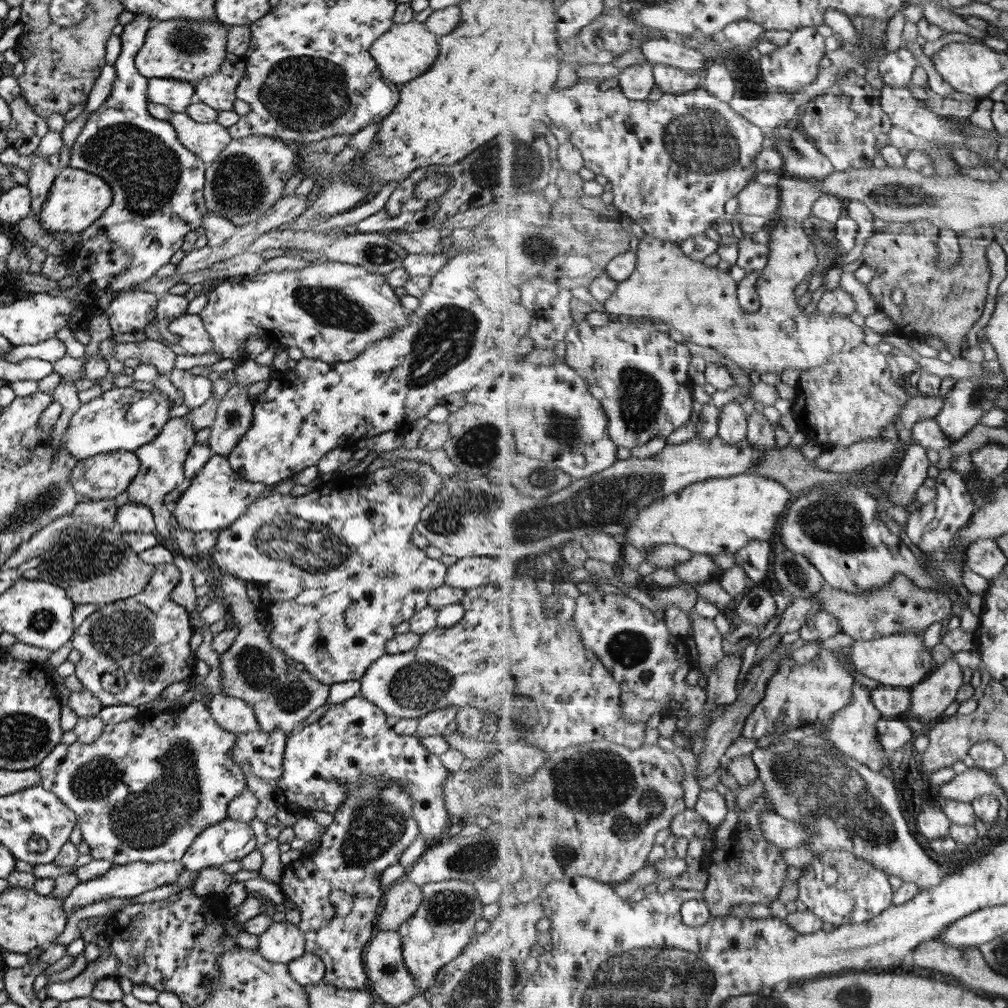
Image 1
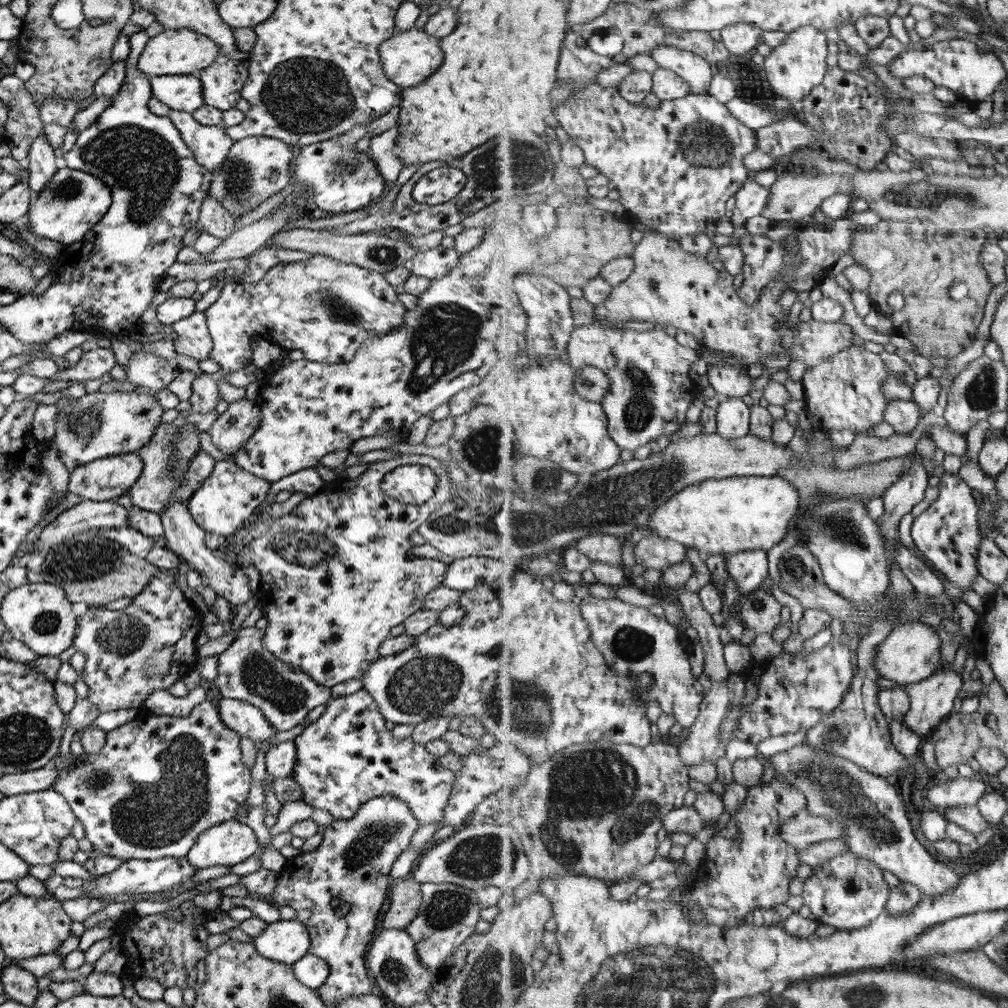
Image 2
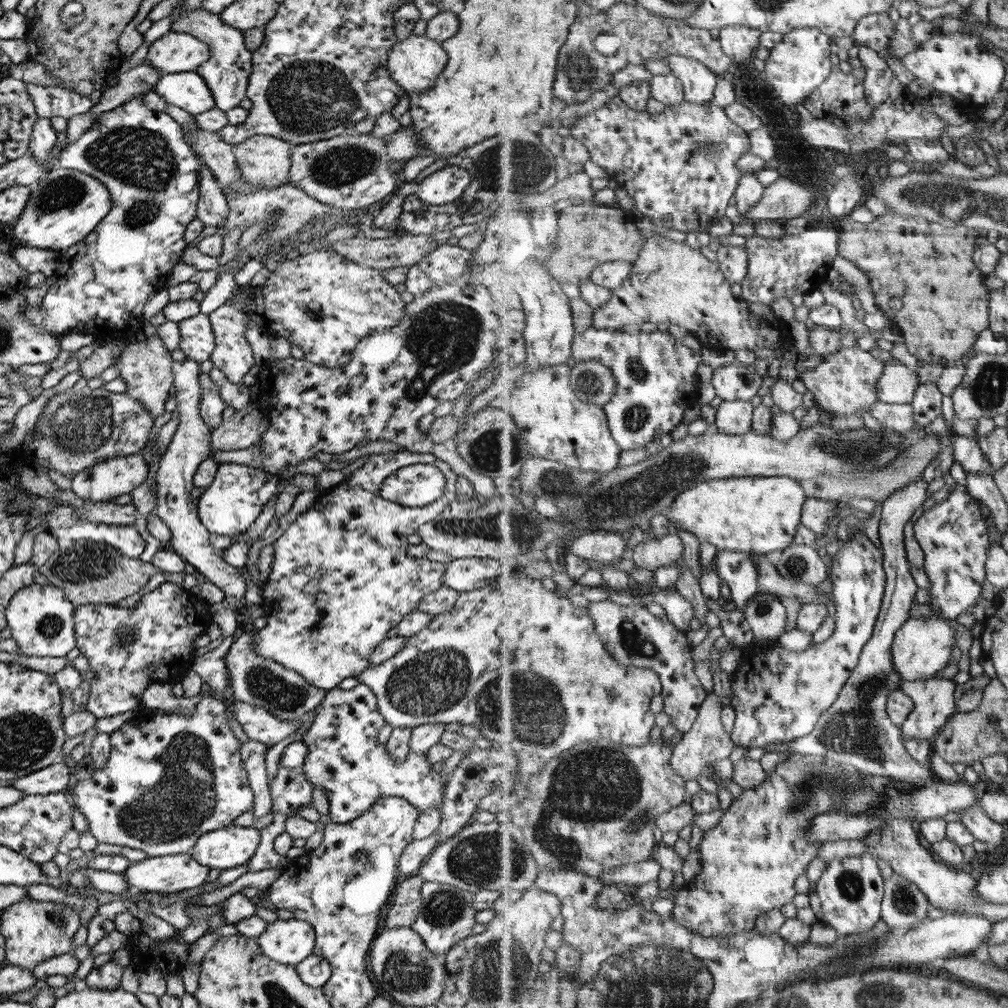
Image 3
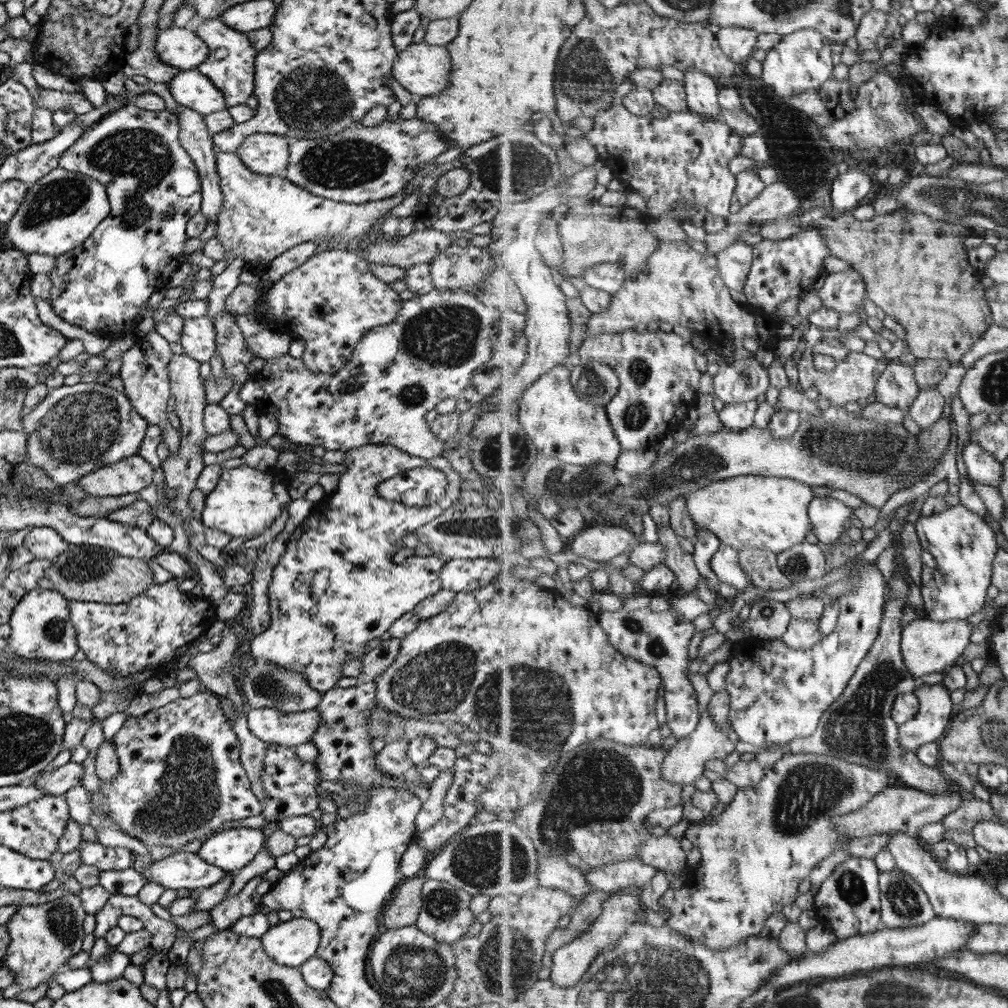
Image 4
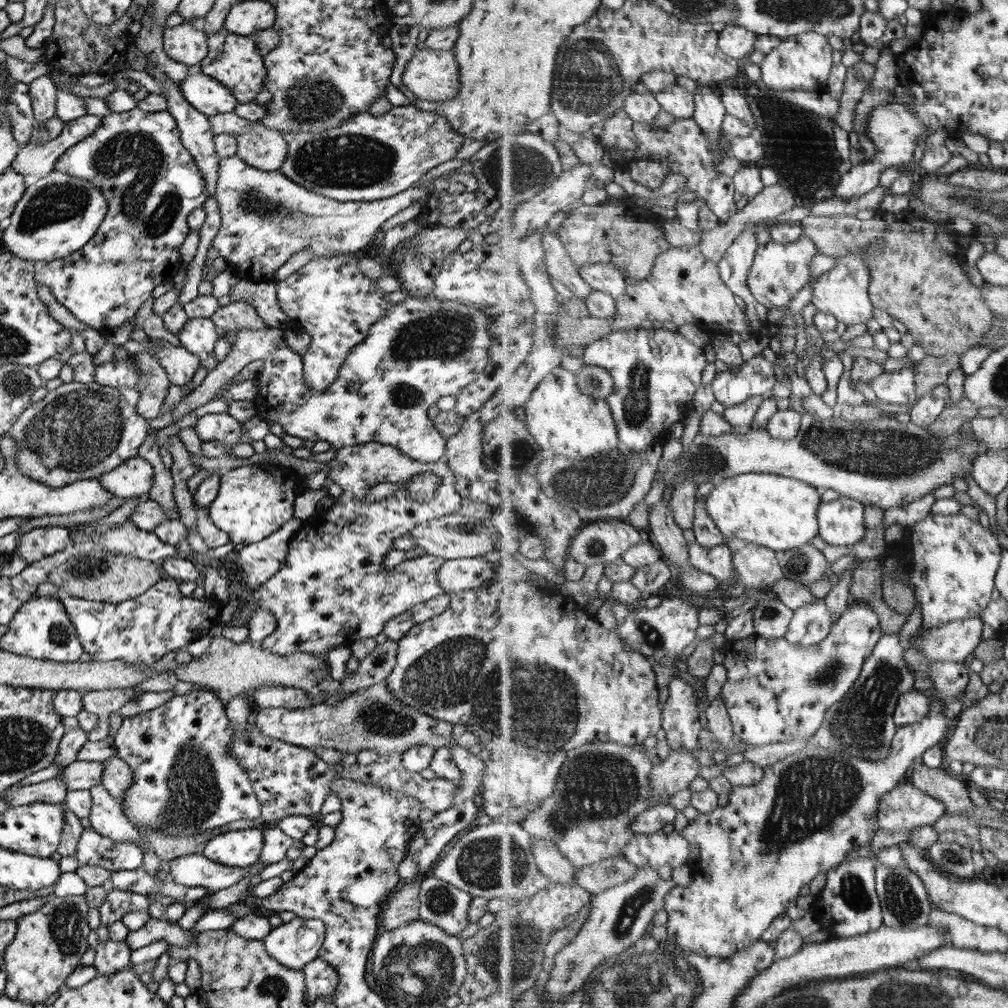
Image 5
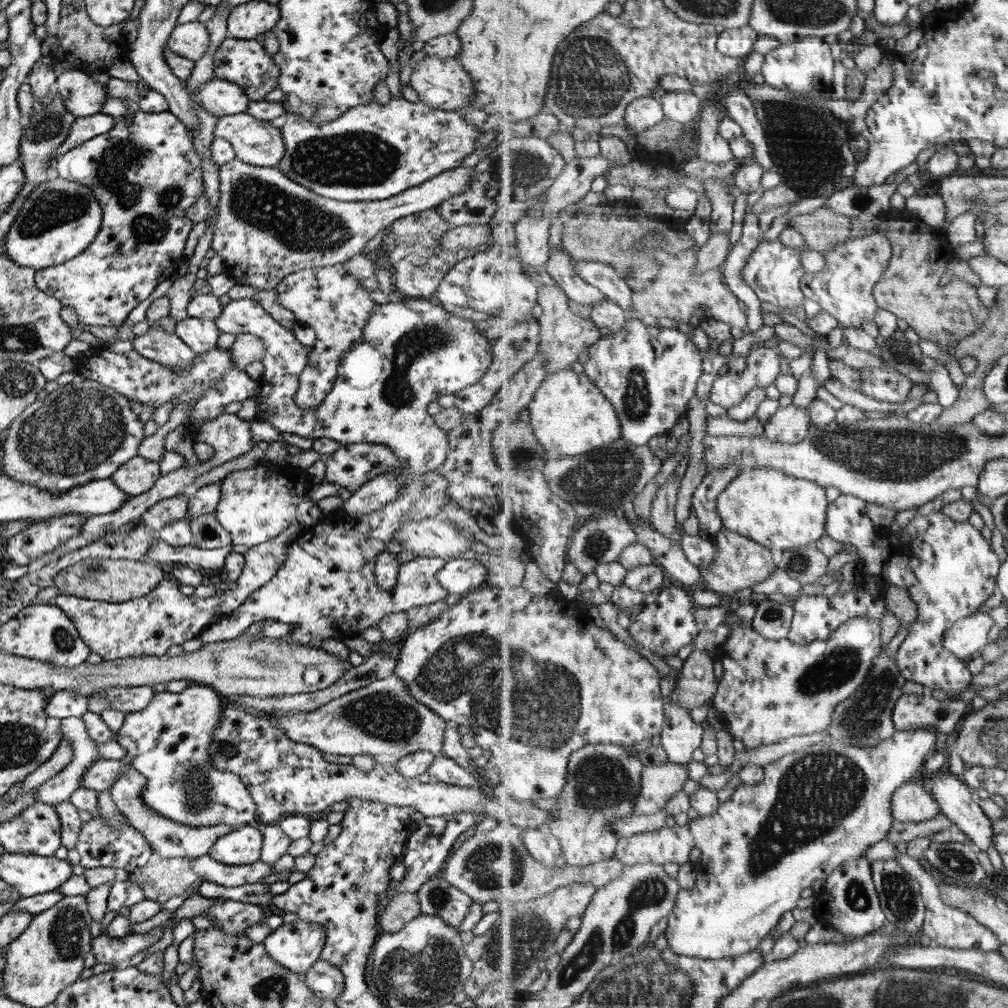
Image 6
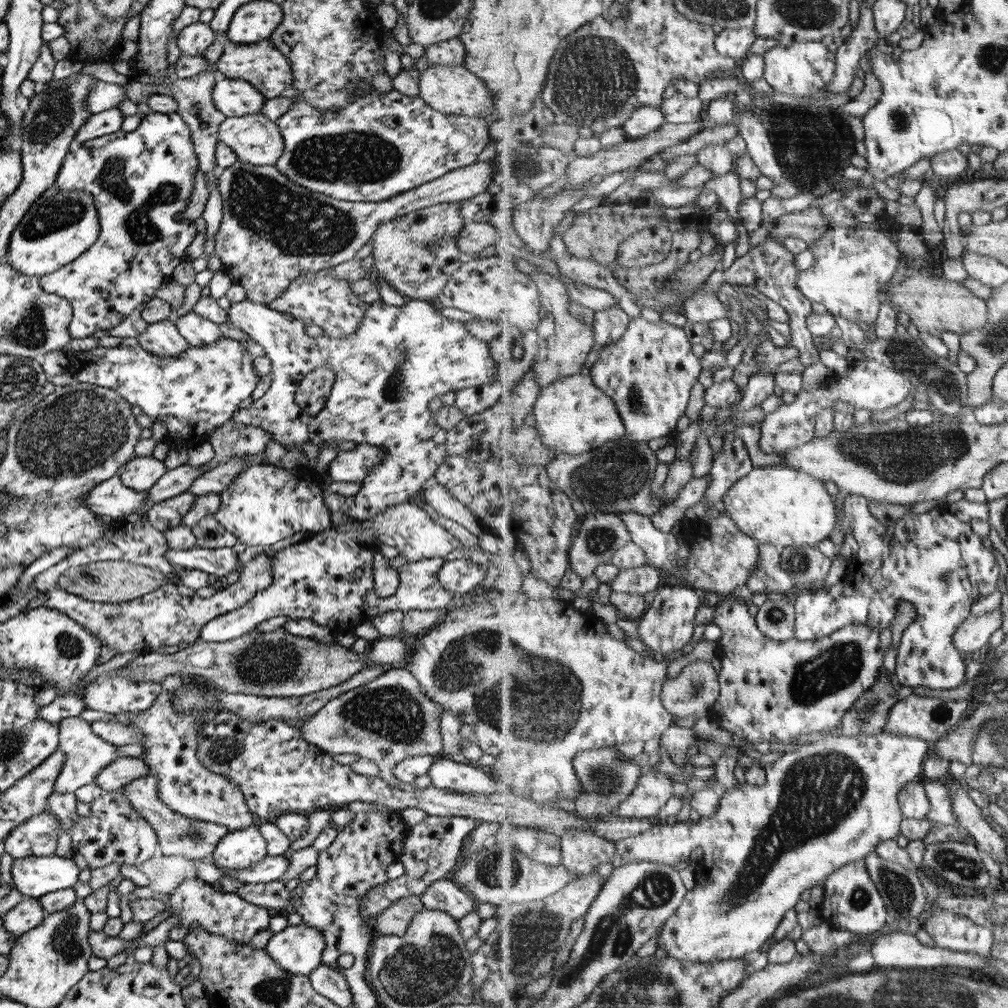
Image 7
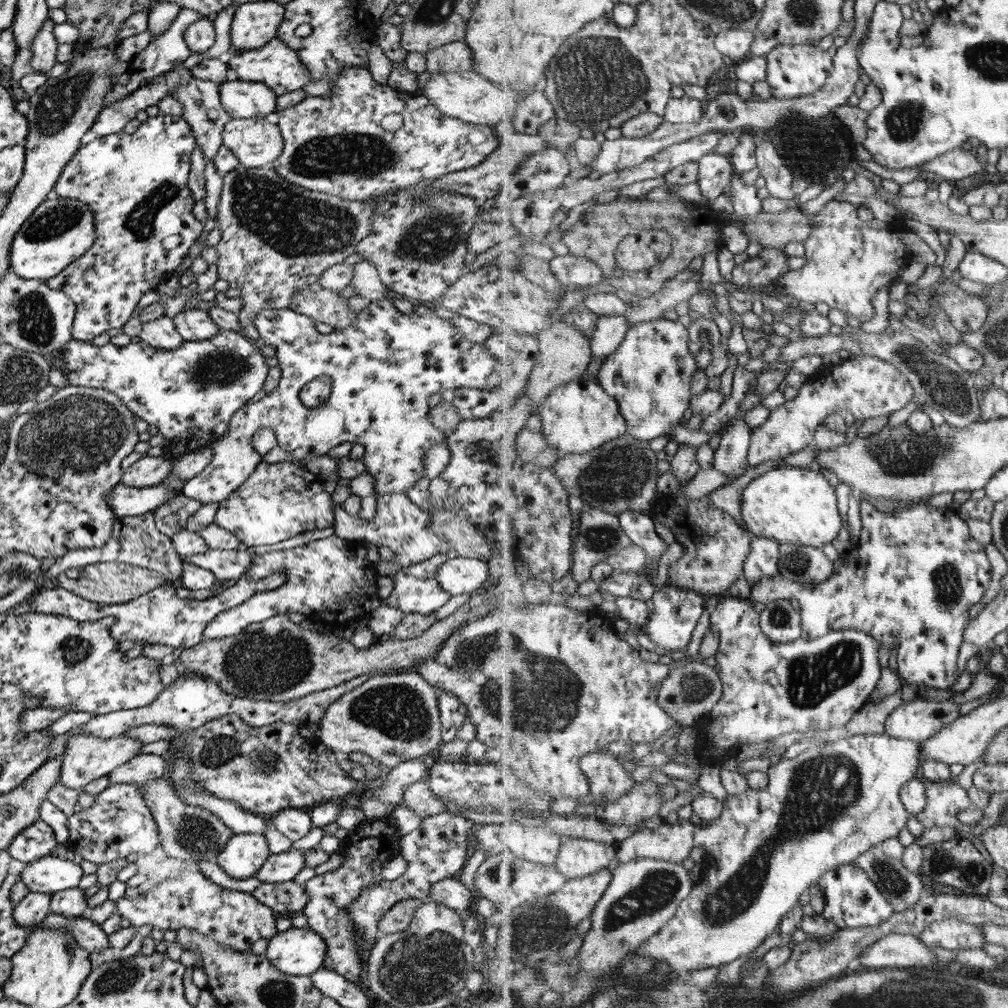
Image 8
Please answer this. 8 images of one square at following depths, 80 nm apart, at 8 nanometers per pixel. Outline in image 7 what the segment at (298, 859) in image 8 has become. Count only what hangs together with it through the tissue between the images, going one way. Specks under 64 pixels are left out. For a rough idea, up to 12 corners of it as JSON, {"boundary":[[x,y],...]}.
{"boundary":[[265,856],[243,870],[219,868],[244,884],[277,881],[291,860]]}

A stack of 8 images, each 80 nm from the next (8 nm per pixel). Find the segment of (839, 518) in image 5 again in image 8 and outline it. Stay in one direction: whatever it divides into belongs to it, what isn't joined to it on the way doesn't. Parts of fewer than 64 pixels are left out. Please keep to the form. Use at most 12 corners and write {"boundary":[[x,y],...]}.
{"boundary":[[859,504],[858,544],[791,599],[803,638],[857,629],[904,683],[959,680],[993,566],[951,507]]}

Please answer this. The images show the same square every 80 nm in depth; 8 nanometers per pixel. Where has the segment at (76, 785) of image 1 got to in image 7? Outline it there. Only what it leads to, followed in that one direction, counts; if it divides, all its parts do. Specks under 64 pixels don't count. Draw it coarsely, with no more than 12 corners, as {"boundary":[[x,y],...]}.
{"boundary":[[161,691],[129,729],[157,797],[238,831],[260,821],[231,780],[195,756],[210,713]]}

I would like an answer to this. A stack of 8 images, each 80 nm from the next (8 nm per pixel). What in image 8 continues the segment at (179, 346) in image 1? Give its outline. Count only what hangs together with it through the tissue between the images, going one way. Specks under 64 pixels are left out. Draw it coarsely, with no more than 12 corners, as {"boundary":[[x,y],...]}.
{"boundary":[[205,310],[176,314],[184,341],[207,340],[219,331]]}

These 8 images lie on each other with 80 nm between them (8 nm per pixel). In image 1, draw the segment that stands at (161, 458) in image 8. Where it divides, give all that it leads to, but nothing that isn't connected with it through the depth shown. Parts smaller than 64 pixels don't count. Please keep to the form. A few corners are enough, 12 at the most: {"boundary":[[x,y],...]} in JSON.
{"boundary":[[133,451],[78,460],[69,478],[78,495],[115,499],[137,474]]}

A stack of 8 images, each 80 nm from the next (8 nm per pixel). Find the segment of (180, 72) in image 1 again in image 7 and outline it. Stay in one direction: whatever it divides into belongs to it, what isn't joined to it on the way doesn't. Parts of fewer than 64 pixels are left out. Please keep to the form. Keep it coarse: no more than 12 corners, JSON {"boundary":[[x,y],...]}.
{"boundary":[[200,21],[184,26],[175,45],[183,57],[202,56],[214,40]]}

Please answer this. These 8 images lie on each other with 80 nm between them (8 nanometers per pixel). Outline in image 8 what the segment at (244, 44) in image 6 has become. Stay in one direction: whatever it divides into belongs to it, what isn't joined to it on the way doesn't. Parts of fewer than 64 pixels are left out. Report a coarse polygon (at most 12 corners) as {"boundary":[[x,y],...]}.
{"boundary":[[273,38],[233,51],[234,78],[276,96],[312,82],[297,53]]}

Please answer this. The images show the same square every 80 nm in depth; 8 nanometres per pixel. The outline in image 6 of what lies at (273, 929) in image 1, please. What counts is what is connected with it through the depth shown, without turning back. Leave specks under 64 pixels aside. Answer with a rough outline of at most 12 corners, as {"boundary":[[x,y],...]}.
{"boundary":[[295,919],[261,943],[283,968],[304,974],[318,959],[322,926]]}

